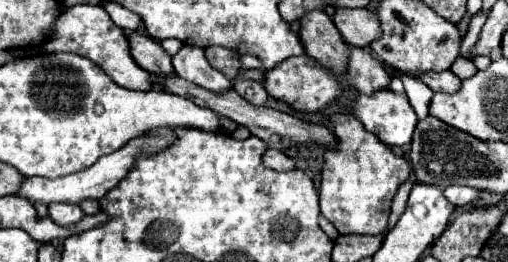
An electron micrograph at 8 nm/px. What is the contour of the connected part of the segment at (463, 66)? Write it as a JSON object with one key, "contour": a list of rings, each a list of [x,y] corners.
{"contour":[[[458,56],[451,65],[450,70],[455,73],[461,80],[465,80],[475,75],[478,71],[472,60]]]}

